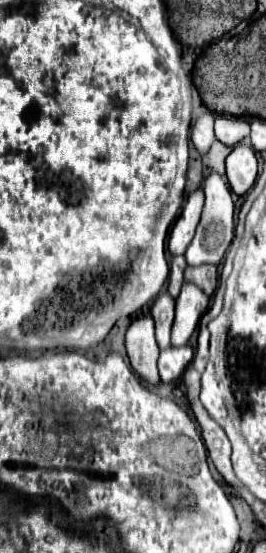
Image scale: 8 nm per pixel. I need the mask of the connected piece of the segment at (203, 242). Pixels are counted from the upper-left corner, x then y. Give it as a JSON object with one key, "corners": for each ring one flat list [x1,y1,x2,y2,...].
{"corners":[[212,172,204,180,202,190,206,194,206,204,204,204,204,212,202,212,202,220,198,224,196,236,186,250,186,262,188,262,188,266,200,266,200,264,218,266,222,262,228,246,232,244,232,238,234,238,234,218,232,218,234,216,234,202,232,202,228,184,216,172]]}

